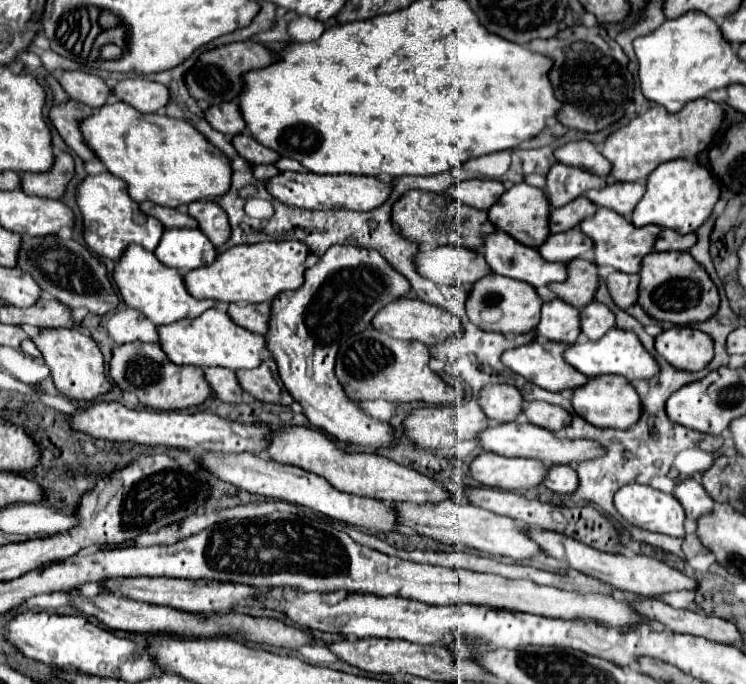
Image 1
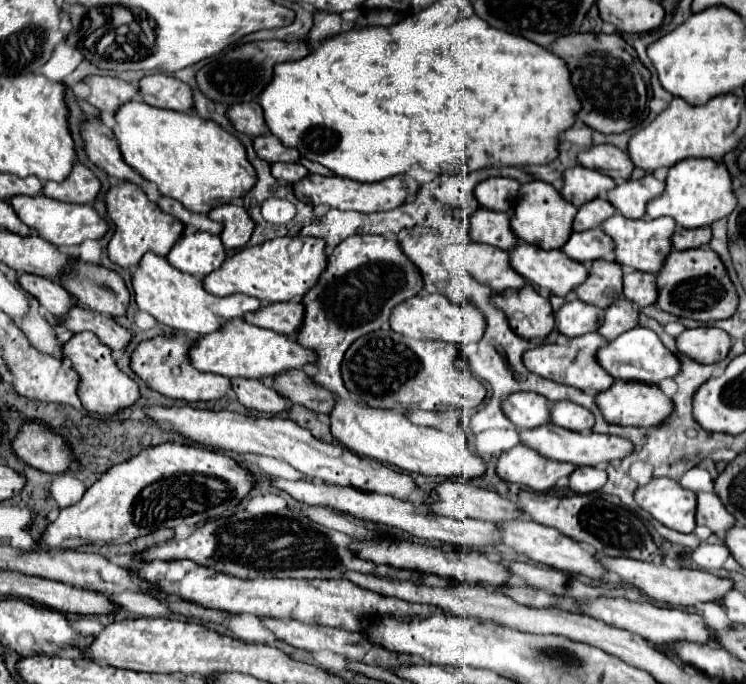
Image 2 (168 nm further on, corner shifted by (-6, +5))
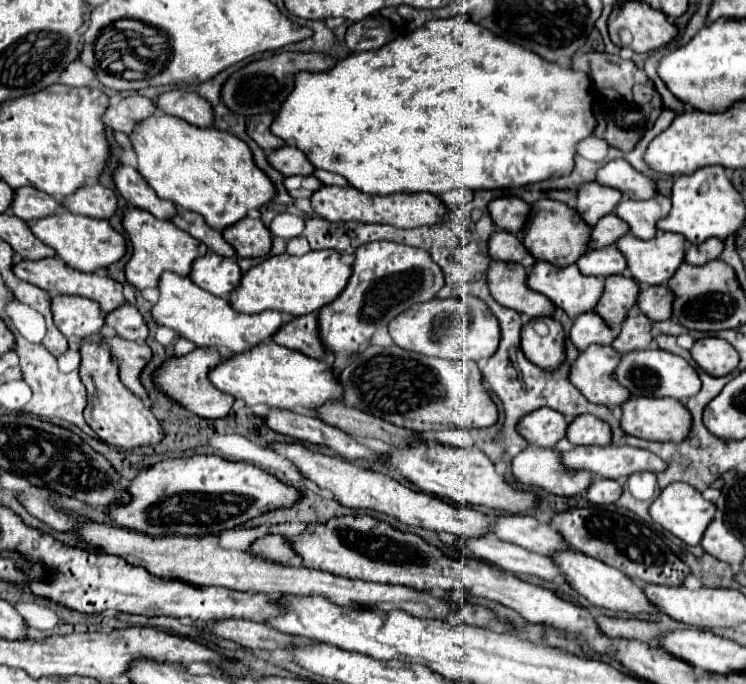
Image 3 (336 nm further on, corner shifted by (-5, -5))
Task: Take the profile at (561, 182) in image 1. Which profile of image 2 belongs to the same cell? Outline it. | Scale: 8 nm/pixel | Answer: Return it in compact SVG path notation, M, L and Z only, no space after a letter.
M573 166L563 172L561 196L579 208L583 202L603 196L611 188L615 188L615 182L603 172L589 170L583 166Z

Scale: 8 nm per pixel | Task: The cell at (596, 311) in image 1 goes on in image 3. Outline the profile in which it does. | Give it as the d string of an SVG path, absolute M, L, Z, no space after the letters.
M634 308L634 312L624 320L620 336L612 342L612 348L620 354L628 354L630 350L646 350L652 340L652 320Z

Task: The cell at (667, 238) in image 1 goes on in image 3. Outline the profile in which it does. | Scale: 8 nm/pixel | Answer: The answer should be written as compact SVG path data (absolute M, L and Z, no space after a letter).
M710 238L710 240L706 240L704 244L698 244L698 246L690 244L686 248L686 262L694 264L694 266L702 266L704 262L718 260L722 250L724 250L724 242L718 240L718 238Z

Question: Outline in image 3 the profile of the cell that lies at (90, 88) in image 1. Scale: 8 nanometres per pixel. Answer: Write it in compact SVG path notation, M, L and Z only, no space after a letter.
M140 94L122 98L118 104L110 106L104 114L104 124L108 128L112 128L114 132L124 132L124 134L132 134L134 126L146 118L150 118L152 114L156 114L156 104L150 98L144 98Z

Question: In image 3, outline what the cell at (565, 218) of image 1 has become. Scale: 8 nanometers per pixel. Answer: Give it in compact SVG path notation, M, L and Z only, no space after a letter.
M608 214L592 228L588 246L592 250L606 248L606 246L614 244L618 238L622 238L622 234L628 234L628 232L630 232L630 226L622 218L618 218L616 214Z

